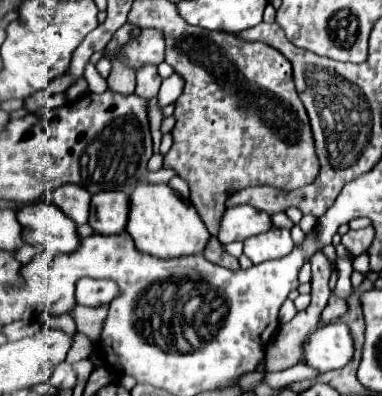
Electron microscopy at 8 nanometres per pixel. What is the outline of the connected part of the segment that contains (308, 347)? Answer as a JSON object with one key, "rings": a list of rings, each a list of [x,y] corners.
{"rings":[[[341,321],[329,323],[313,331],[303,345],[305,365],[319,373],[345,367],[353,357],[353,337],[349,327]]]}

